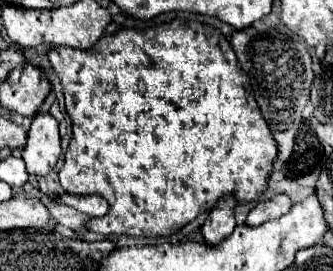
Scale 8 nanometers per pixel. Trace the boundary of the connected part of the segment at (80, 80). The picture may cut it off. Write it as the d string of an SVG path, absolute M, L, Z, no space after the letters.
M176 18L170 23L160 23L148 27L144 31L138 29L120 29L114 35L104 35L94 47L80 51L70 47L54 47L48 51L48 59L52 69L62 81L62 93L66 101L66 113L72 121L72 141L64 155L64 165L58 171L60 185L72 195L102 195L108 201L109 211L101 218L88 220L86 227L89 231L103 236L128 235L128 237L170 237L180 231L186 223L194 221L200 213L208 213L222 195L234 193L242 203L254 201L268 185L270 165L278 153L274 145L274 137L270 137L270 129L260 115L260 109L254 101L250 81L242 69L238 69L238 59L228 43L228 39L214 27L198 23L198 21L182 21Z

